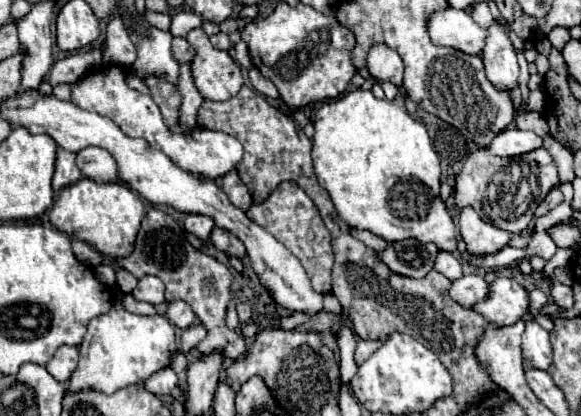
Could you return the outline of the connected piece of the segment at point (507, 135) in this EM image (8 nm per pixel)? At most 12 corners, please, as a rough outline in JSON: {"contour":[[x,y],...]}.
{"contour":[[507,128],[487,150],[493,156],[521,156],[539,148],[535,132]]}

